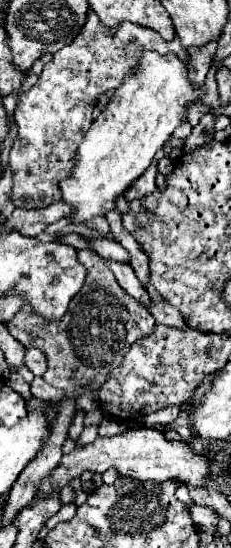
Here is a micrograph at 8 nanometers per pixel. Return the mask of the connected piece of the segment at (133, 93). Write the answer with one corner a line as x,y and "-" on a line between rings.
145,52
137,72
123,80
123,86
115,90
107,108
85,132
73,158
73,170
59,182
61,200
73,208
73,214
67,216
71,224
85,226
89,220
117,210
115,200
151,166
157,150
163,148
181,124
187,102
201,100
203,92
205,88
195,90
189,84
187,64
175,54
161,56
157,52

